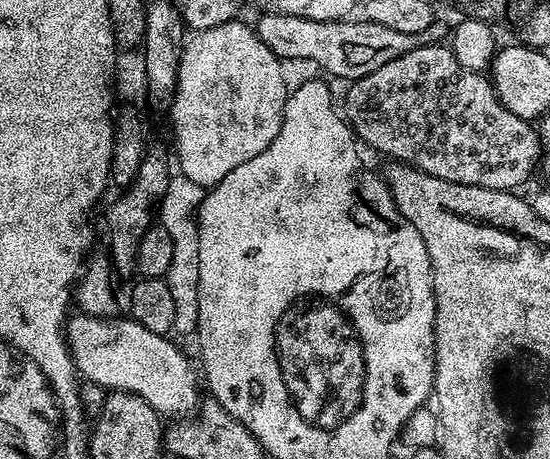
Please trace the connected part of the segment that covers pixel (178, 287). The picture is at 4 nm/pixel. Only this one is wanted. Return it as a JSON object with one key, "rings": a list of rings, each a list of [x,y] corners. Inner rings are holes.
{"rings":[[[176,173],[171,176],[158,204],[159,226],[164,227],[174,241],[174,258],[170,260],[166,276],[175,308],[172,331],[189,337],[195,336],[198,325],[198,208],[205,194],[205,188],[200,187],[198,181]]]}

